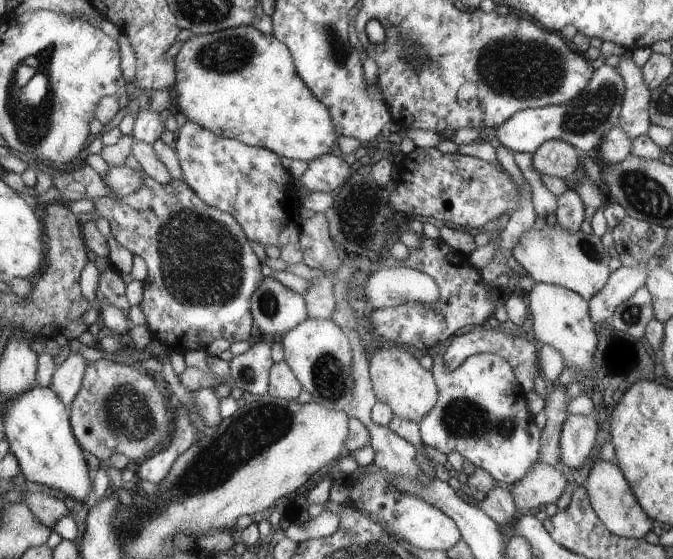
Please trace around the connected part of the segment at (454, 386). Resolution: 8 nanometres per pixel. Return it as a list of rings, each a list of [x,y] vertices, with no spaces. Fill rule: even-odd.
[[[479,353],[469,357],[457,370],[447,372],[443,357],[434,358],[431,370],[436,380],[438,399],[436,405],[419,423],[422,443],[436,448],[443,454],[459,452],[475,467],[486,470],[499,484],[510,485],[524,479],[539,462],[542,449],[540,428],[534,424],[534,416],[528,410],[522,386],[515,378],[514,368],[506,359],[493,353]]]

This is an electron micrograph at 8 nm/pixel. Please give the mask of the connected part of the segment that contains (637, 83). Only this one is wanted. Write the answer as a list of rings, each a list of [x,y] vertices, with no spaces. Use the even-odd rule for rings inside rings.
[[[625,52],[620,57],[617,72],[624,80],[626,91],[620,114],[620,127],[632,139],[648,135],[652,126],[651,98],[652,90],[645,83],[643,69],[638,66],[633,57],[633,52]]]

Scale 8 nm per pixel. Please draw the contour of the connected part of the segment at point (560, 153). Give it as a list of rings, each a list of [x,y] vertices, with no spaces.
[[[559,139],[545,141],[535,151],[532,161],[536,171],[561,179],[577,171],[581,162],[578,150]]]

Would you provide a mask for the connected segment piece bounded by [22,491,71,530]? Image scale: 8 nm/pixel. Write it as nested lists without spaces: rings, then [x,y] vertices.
[[[26,491],[22,494],[25,495],[24,503],[31,508],[35,518],[52,530],[58,520],[65,516],[71,516],[68,506],[50,494]]]

